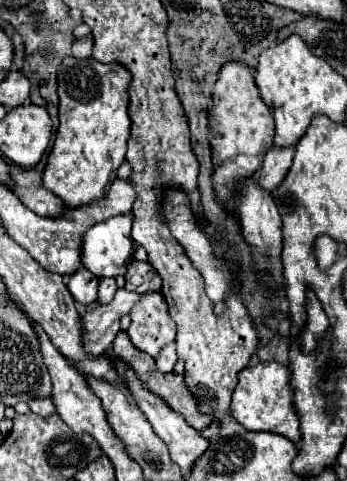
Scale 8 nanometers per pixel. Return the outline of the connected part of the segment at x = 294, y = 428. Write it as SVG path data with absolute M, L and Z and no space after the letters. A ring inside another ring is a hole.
M260 362L248 366L238 374L238 386L232 392L232 416L246 430L278 432L292 442L300 444L300 416L294 410L294 390L290 386L290 370L278 362Z

